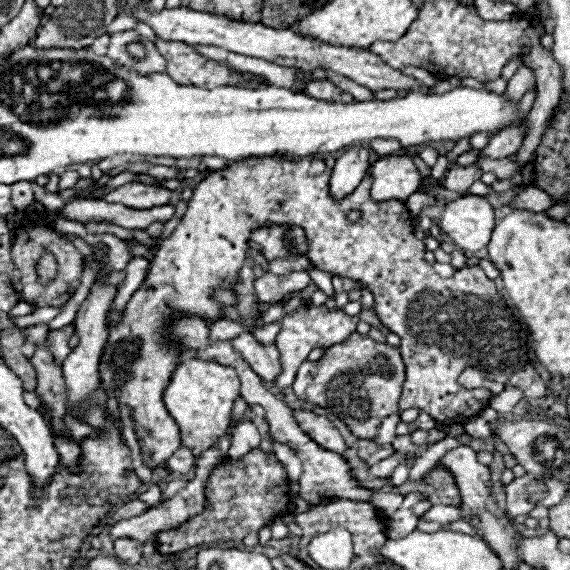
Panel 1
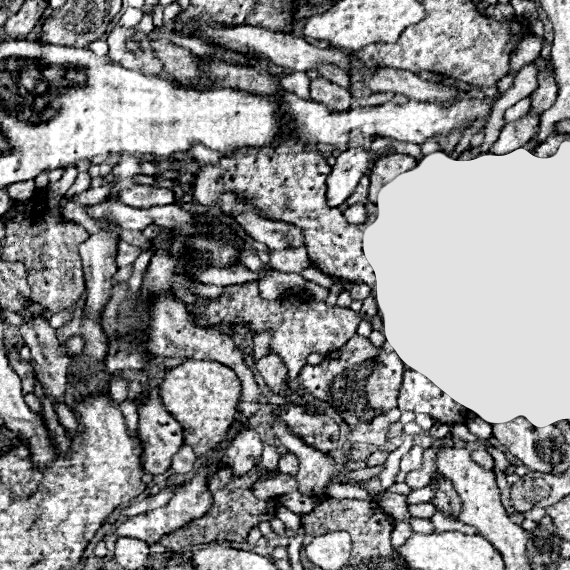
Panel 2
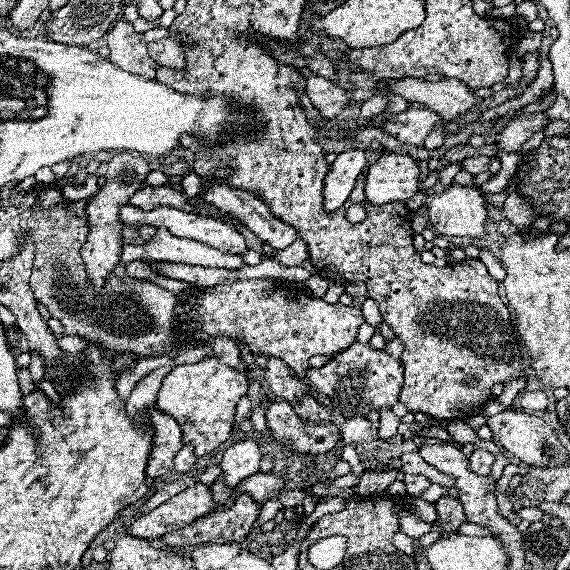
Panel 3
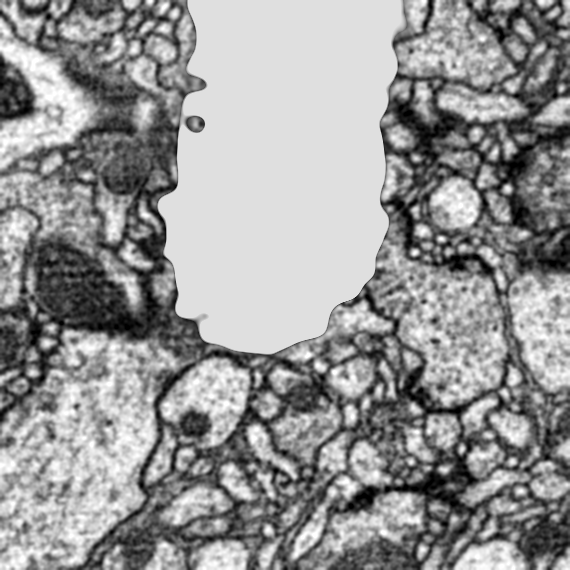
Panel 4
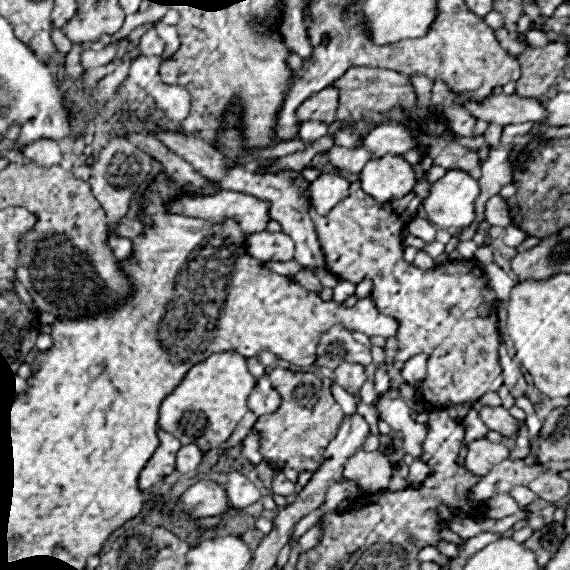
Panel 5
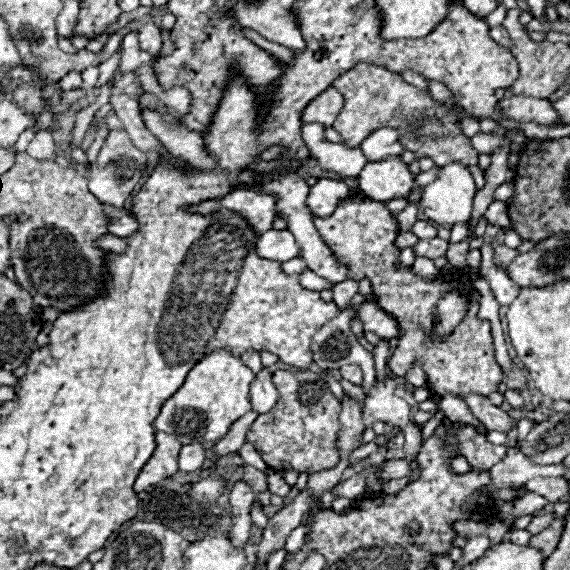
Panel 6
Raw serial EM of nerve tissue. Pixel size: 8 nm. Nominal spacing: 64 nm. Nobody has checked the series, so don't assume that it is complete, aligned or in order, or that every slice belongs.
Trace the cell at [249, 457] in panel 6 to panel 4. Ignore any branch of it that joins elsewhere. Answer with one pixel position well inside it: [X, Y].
[259, 439]

